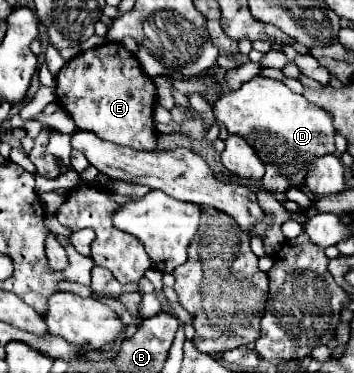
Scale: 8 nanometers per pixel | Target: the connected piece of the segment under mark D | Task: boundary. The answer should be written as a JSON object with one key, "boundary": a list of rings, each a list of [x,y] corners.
{"boundary":[[[255,76],[253,80],[249,80],[247,84],[243,84],[241,90],[225,94],[213,106],[213,110],[215,110],[215,118],[227,126],[229,134],[243,136],[247,140],[247,144],[251,144],[255,148],[255,152],[259,154],[259,158],[261,158],[263,164],[275,166],[280,175],[288,178],[295,176],[295,174],[307,176],[315,158],[325,156],[325,154],[335,154],[335,134],[337,132],[335,132],[335,126],[333,126],[333,116],[327,110],[323,110],[321,106],[307,102],[301,94],[291,92],[279,80],[257,78]]]}

